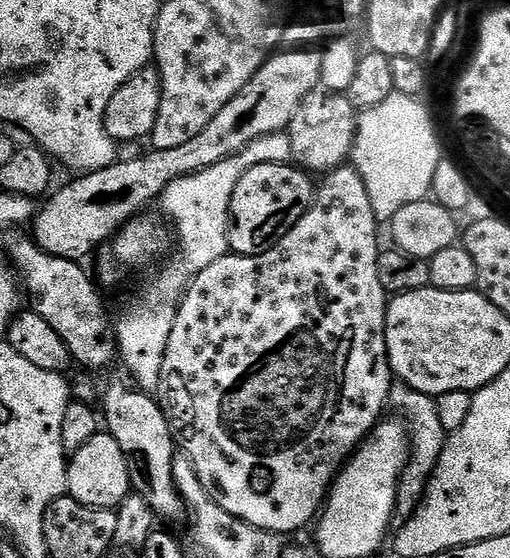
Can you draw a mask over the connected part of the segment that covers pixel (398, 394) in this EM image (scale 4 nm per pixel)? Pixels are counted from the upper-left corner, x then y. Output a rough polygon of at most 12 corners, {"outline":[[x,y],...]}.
{"outline":[[393,386],[390,407],[410,436],[392,527],[416,512],[446,432],[436,400]]}

